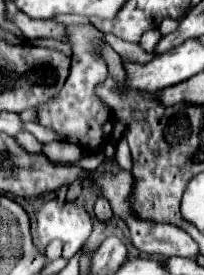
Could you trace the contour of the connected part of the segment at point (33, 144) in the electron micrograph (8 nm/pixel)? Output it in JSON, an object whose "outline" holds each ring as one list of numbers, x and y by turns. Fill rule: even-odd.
{"outline":[[21,132,21,134,17,134,17,142,19,142,27,152,41,152,41,150,43,150,43,142,39,142,31,132]]}

